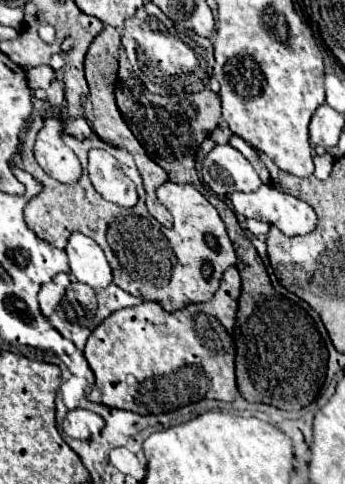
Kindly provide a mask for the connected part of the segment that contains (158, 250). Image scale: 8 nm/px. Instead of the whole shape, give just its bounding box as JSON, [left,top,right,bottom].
[20,118,236,312]

